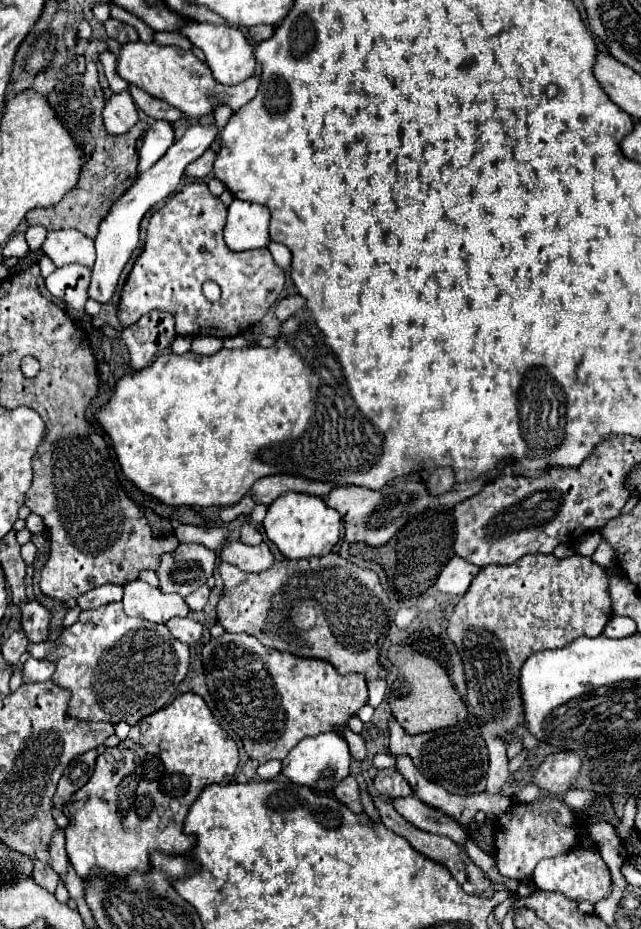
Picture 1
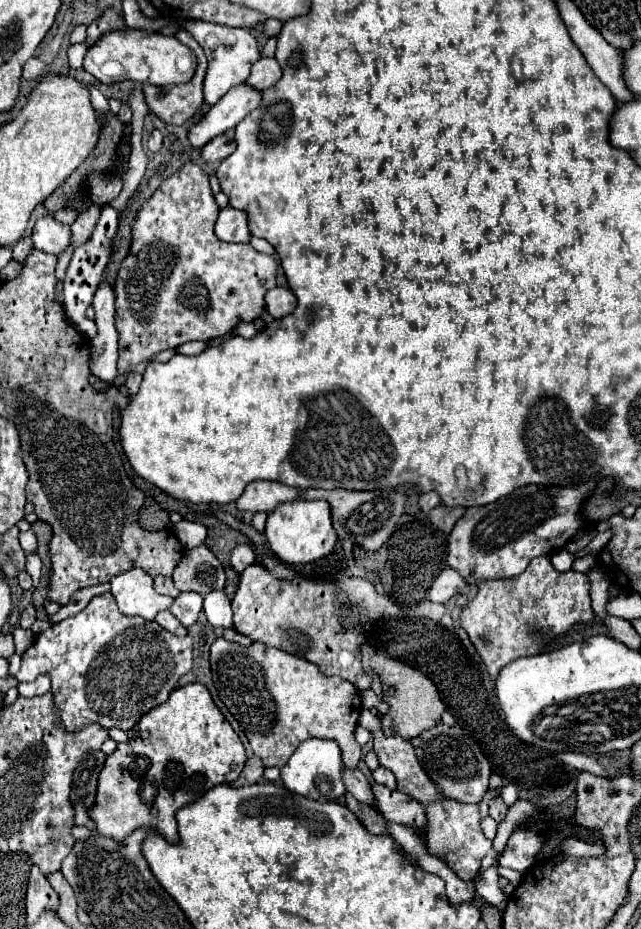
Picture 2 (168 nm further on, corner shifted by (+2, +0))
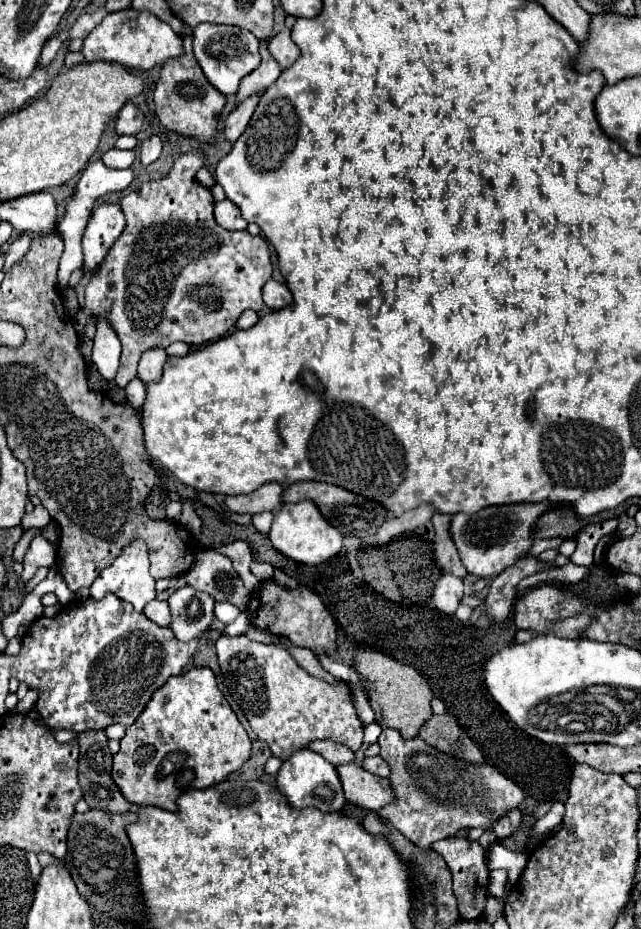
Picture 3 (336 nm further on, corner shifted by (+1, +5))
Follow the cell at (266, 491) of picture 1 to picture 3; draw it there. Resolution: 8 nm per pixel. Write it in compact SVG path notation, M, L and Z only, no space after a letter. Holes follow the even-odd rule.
M266 483L260 485L258 491L248 495L234 495L226 497L226 505L234 513L262 513L262 511L278 511L282 505L282 493L284 487L278 483Z

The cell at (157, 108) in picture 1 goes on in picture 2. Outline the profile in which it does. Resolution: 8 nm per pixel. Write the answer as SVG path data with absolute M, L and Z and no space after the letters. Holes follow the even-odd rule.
M179 30L175 34L185 46L189 46L197 56L197 70L195 76L181 86L153 86L143 84L143 94L153 110L153 114L163 120L165 124L181 126L187 120L191 120L199 108L203 106L203 76L207 70L207 58L201 50L201 46L195 42L193 36L189 36L185 30Z

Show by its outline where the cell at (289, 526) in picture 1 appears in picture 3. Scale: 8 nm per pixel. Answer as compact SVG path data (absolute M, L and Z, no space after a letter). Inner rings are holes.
M312 501L282 505L280 511L274 513L274 521L268 537L270 537L270 543L280 553L306 565L318 565L334 557L342 549L342 533L338 533L338 529L334 529L328 521L324 521L324 517L318 513L318 507Z

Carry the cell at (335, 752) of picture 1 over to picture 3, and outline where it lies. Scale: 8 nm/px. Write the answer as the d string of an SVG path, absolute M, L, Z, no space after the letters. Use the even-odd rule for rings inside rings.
M298 749L290 759L286 759L276 775L278 789L288 797L288 803L292 807L316 807L320 811L340 811L342 805L346 803L344 791L342 791L342 781L338 777L338 771L320 755L314 753L312 749Z

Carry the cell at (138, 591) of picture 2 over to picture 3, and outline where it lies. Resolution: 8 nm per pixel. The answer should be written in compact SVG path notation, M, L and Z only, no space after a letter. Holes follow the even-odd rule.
M134 541L128 547L122 549L120 557L108 567L104 569L98 579L92 583L90 587L90 595L94 599L102 599L104 593L114 593L116 597L120 597L122 601L128 601L134 605L136 611L142 611L152 599L156 599L156 587L154 587L154 577L150 575L150 561L148 561L148 553L146 553L146 545L142 541Z

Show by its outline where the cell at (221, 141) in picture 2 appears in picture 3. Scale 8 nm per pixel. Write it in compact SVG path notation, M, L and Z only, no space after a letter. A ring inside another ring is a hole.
M260 95L248 97L244 103L240 103L240 105L226 117L226 121L224 121L224 137L226 137L230 143L238 141L238 137L240 137L242 131L246 129L248 121L250 121L256 105L258 105L258 99L260 99Z

